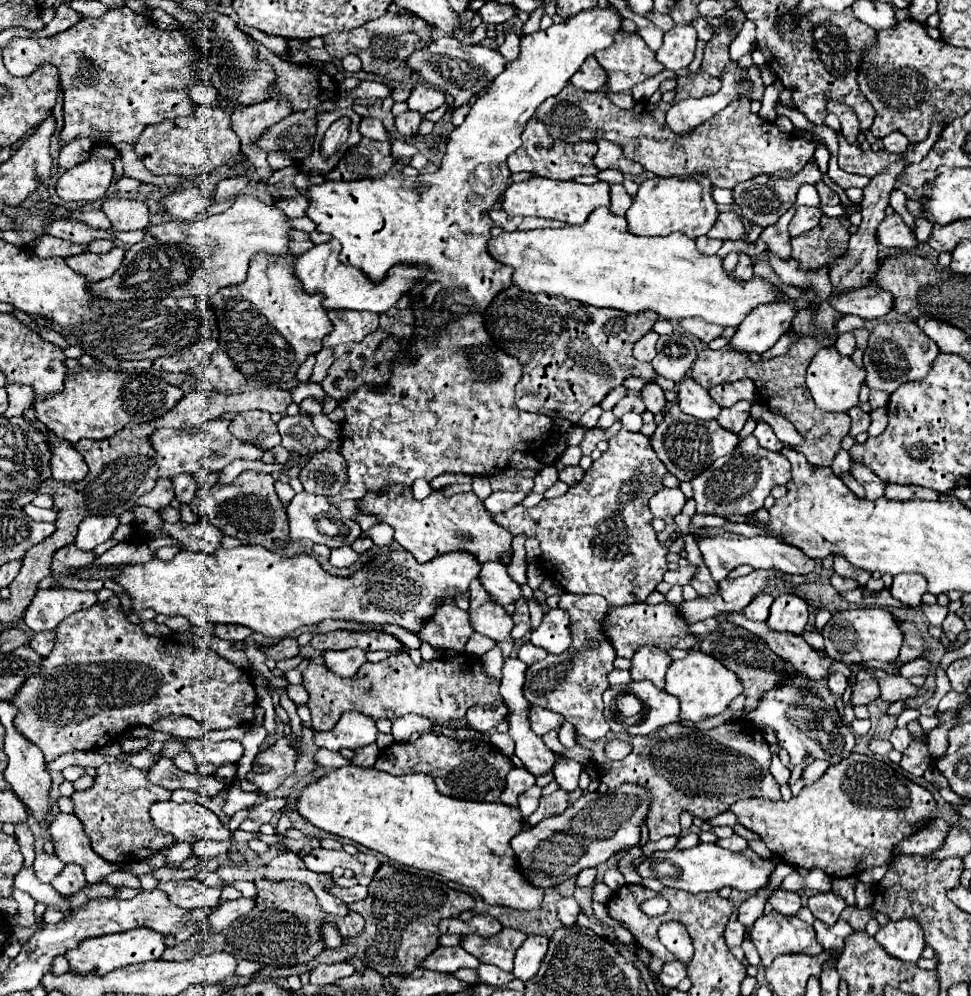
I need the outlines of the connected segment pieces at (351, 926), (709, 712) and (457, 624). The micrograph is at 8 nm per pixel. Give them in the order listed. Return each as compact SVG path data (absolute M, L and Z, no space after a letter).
M256 879L258 887L256 907L236 919L224 933L196 933L188 941L168 947L162 955L166 961L184 961L196 955L210 955L212 951L228 951L236 953L240 959L258 961L268 967L294 967L304 965L316 959L324 951L324 939L322 939L322 923L332 923L338 927L340 935L344 939L356 937L364 929L364 917L360 913L350 913L348 917L342 917L340 921L330 921L328 915L320 913L320 907L316 905L316 897L312 889L298 881L270 881L270 879Z
M690 649L684 659L670 663L666 673L666 691L680 699L682 719L690 719L696 723L700 719L714 717L726 711L732 699L742 693L742 685L736 673L726 669L718 659L702 653L700 649Z
M444 603L436 611L436 617L424 625L418 633L422 641L428 641L434 649L452 649L462 653L470 635L474 633L468 611L462 611L454 603Z

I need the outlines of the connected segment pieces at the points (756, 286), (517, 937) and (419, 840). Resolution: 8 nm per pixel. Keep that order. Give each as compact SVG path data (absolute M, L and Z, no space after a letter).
M596 209L596 213L592 213L592 217L588 217L588 221L582 225L582 227L576 227L576 229L568 229L568 227L562 227L562 229L534 229L534 231L504 231L500 233L498 237L492 237L490 239L490 251L492 251L492 257L496 257L496 261L502 261L510 267L514 267L514 285L518 285L520 289L528 291L528 293L548 293L548 295L562 295L566 299L576 299L576 301L582 301L586 305L594 305L594 307L610 307L610 309L620 309L620 311L626 311L630 315L636 315L640 311L656 311L658 315L662 315L664 319L686 319L686 317L700 317L708 323L716 323L716 325L724 325L724 327L738 327L744 317L756 309L758 305L762 303L778 303L778 301L784 301L782 299L782 289L762 277L754 277L754 279L748 279L748 281L738 281L732 277L730 271L724 269L724 263L718 255L704 255L704 253L698 253L698 247L696 243L684 235L684 233L670 233L666 237L640 237L640 235L634 235L628 231L626 227L626 219L624 217L618 217L618 215L612 215L610 209Z
M502 929L496 937L480 937L480 935L468 935L462 941L462 947L478 957L482 963L492 963L500 967L502 971L512 971L512 961L516 949L524 943L526 935L518 929Z
M346 765L306 785L296 801L296 811L318 829L324 829L344 839L352 839L372 851L388 855L390 859L398 861L404 867L434 871L454 883L472 887L490 905L498 903L520 911L522 909L532 911L532 909L540 909L540 903L544 901L544 891L530 885L516 871L516 859L510 849L510 839L522 831L520 811L498 801L476 803L476 801L446 797L436 789L434 779L424 773L390 775L374 767Z

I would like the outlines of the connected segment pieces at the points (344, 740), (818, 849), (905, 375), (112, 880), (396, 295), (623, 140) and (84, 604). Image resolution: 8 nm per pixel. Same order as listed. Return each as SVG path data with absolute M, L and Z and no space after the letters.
M348 711L348 713L342 713L340 721L332 731L314 733L314 741L318 747L340 751L344 747L360 749L364 745L370 745L376 741L376 735L378 735L378 729L374 719L356 711Z
M852 753L848 761L840 761L840 765L830 765L828 771L814 785L804 787L800 795L792 797L790 801L768 801L762 797L742 799L736 801L730 811L738 815L738 821L744 827L756 831L764 839L766 847L788 865L804 869L818 867L832 877L848 877L876 865L892 867L896 859L896 845L924 829L928 821L936 819L938 803L932 791L910 781L904 773L896 773L892 765L876 757Z
M892 321L892 323L882 323L876 325L870 333L868 347L864 351L864 369L866 369L866 385L870 389L886 391L892 393L898 389L898 385L906 381L920 381L924 379L932 363L938 355L938 347L934 341L930 341L916 323L902 323L902 321Z
M114 871L112 875L108 875L106 879L104 879L104 883L110 883L110 885L118 885L118 887L134 887L134 889L138 889L140 887L140 881L138 881L138 877L134 877L130 871Z
M332 239L328 243L322 245L314 245L310 251L294 257L294 273L298 277L298 281L302 283L306 293L322 293L324 295L324 309L354 309L354 311L376 311L376 313L384 313L390 307L394 307L394 303L406 295L420 279L424 279L424 269L420 267L410 267L410 265L398 265L392 267L388 277L376 285L372 281L368 281L368 277L350 265L344 265L338 259L338 241Z
M566 85L558 95L548 97L534 113L536 119L540 119L546 127L548 133L564 143L576 143L576 141L596 141L596 139L608 139L614 141L622 147L624 157L638 161L646 171L652 171L654 175L662 175L662 177L680 177L680 175L708 175L712 179L714 187L728 187L732 189L736 183L746 181L750 177L756 175L776 175L776 177L792 177L794 173L798 173L802 169L802 165L806 165L812 155L816 145L794 135L794 133L782 133L778 131L778 127L770 121L764 121L758 115L750 113L750 101L746 97L742 97L740 101L730 103L726 109L722 109L720 113L716 113L712 119L708 119L706 123L698 125L696 129L692 129L690 133L678 135L674 131L670 131L670 127L666 125L666 111L670 109L670 103L656 103L650 107L648 101L638 101L632 109L620 109L616 107L608 95L604 91L580 91L574 85Z
M66 587L38 589L24 613L24 621L34 633L56 629L62 619L80 609L88 609L94 603L94 591L78 591Z

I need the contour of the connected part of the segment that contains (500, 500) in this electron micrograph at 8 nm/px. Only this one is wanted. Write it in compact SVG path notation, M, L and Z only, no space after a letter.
M496 491L496 493L492 493L492 495L484 501L484 505L486 505L486 509L488 509L492 515L496 515L496 513L500 513L500 511L506 511L508 507L518 505L524 497L526 497L526 493L522 493L522 491L514 491L514 493L510 493L510 491Z

